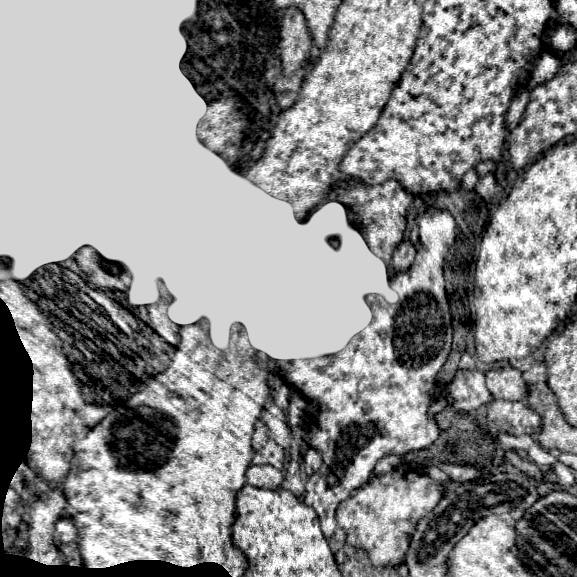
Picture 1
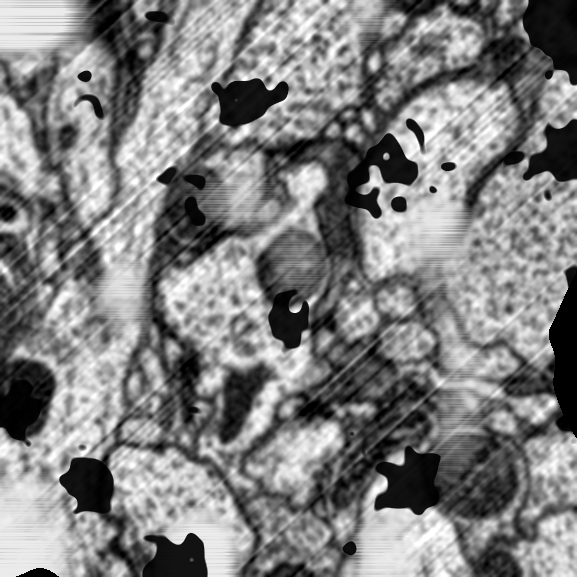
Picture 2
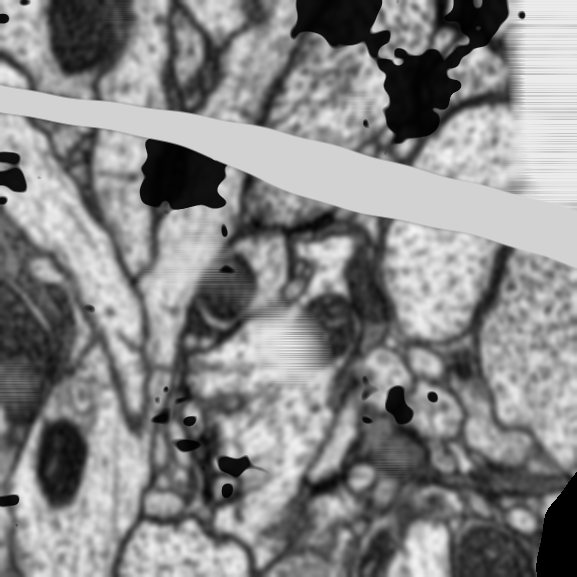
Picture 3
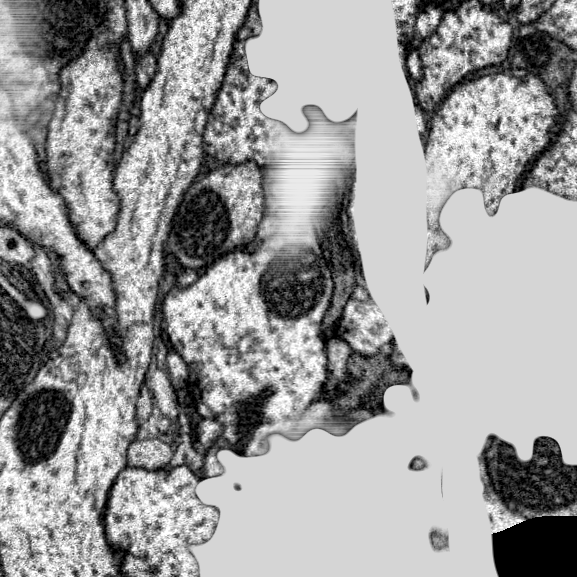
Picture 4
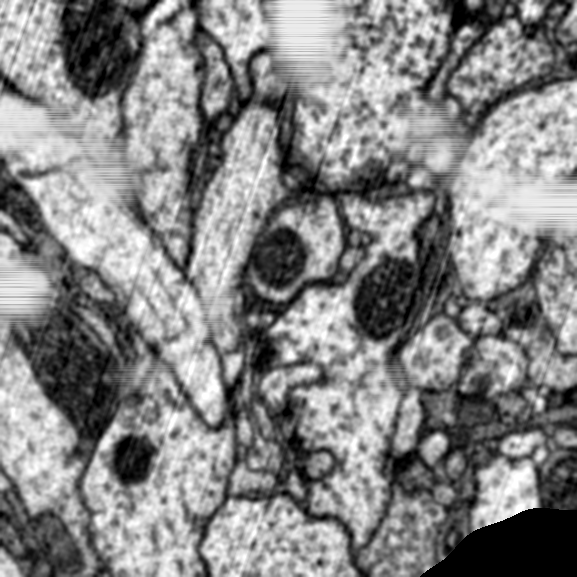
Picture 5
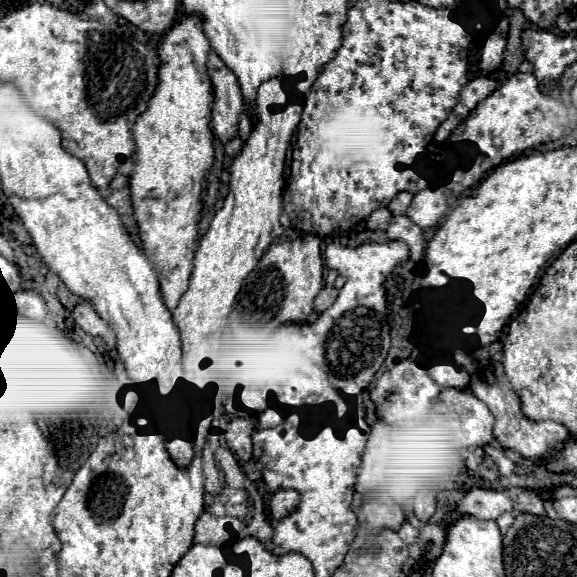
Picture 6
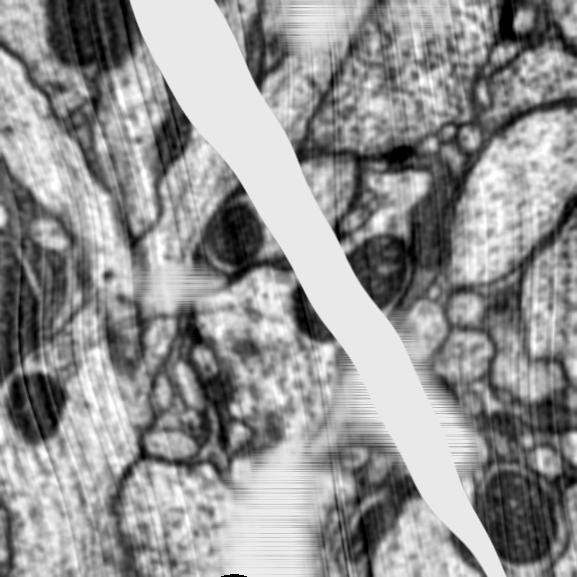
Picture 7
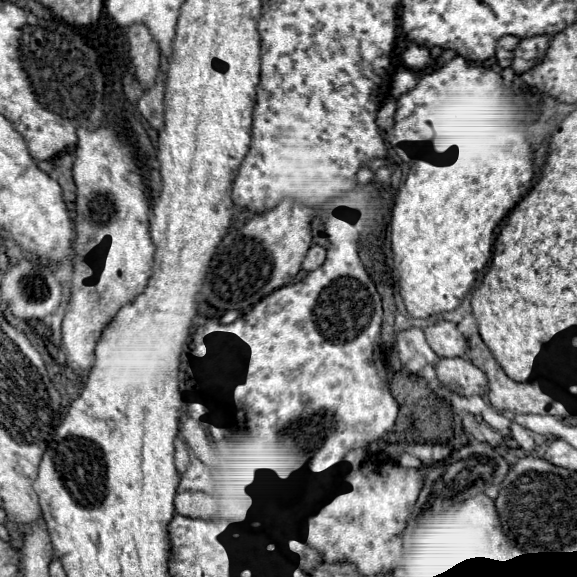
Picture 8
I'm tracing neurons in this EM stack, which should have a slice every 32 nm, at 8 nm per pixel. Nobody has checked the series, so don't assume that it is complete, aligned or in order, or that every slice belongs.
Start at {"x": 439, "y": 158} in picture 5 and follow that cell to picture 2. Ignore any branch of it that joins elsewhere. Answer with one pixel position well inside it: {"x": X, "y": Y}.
{"x": 367, "y": 116}

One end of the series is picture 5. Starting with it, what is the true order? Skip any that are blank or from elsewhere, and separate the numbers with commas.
5, 6, 3, 7, 4, 2, 1, 8

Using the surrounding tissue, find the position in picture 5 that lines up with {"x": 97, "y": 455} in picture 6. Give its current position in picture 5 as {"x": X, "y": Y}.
{"x": 118, "y": 420}

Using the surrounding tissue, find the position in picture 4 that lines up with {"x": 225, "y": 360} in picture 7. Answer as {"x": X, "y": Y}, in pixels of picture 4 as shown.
{"x": 193, "y": 362}

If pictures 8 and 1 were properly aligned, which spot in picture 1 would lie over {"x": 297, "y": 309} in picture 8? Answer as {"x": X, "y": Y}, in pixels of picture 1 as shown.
{"x": 382, "y": 313}

